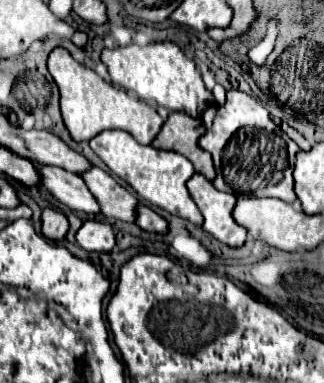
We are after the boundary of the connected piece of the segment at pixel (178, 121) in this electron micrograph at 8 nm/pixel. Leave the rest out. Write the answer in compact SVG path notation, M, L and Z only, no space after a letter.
M174 112L164 122L164 126L162 126L160 134L156 136L156 140L152 142L152 146L158 150L174 150L174 152L186 156L194 164L196 172L200 172L208 180L212 180L216 176L214 166L212 166L212 156L198 146L198 138L204 136L204 132L206 132L206 128L204 128L202 120L190 118L184 112Z

